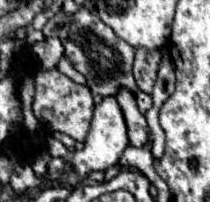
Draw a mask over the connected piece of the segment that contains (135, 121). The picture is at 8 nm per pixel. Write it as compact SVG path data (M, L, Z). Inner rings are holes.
M122 88L122 92L116 96L116 100L122 106L124 116L126 116L130 144L136 146L136 148L148 146L148 142L150 142L150 138L148 138L148 124L146 124L146 118L140 114L140 110L136 106L136 98L130 96L130 92L126 92L126 88Z

